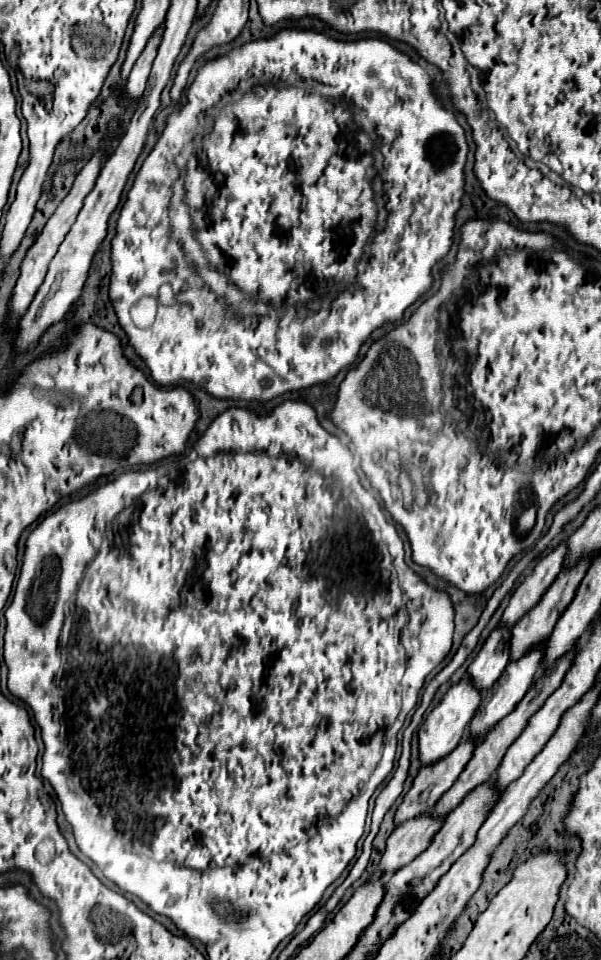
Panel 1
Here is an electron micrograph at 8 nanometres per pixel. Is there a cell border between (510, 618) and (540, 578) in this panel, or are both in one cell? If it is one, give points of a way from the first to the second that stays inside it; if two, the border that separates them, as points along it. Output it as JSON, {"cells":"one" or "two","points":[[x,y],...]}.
{"cells":"one","points":[[518,596]]}

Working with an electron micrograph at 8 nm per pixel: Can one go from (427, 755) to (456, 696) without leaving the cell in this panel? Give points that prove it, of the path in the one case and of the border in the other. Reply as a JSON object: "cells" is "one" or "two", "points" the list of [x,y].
{"cells":"one","points":[[462,720]]}

